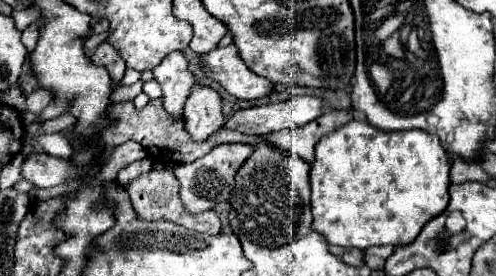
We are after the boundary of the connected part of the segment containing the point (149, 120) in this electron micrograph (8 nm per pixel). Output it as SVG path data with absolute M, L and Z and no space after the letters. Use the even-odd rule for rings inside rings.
M150 101L144 109L134 109L134 105L128 103L112 103L112 107L108 109L110 117L114 119L114 125L110 125L110 129L102 129L102 143L106 145L106 149L114 149L126 141L136 141L140 143L148 157L152 161L160 161L160 163L190 163L194 159L200 159L202 155L206 155L214 145L218 143L248 143L254 145L258 141L258 137L250 137L250 135L242 135L238 131L228 131L228 129L218 129L214 133L214 137L210 137L204 143L194 143L190 141L190 135L184 129L184 121L182 119L172 119L170 115L166 115L162 101Z

